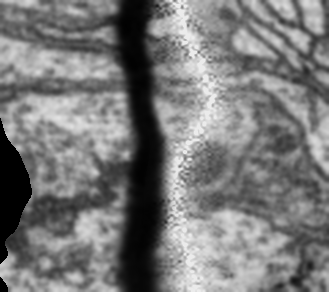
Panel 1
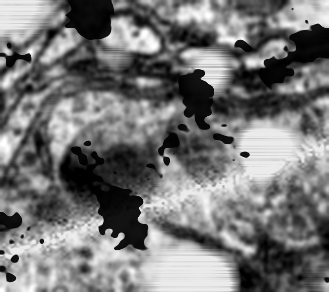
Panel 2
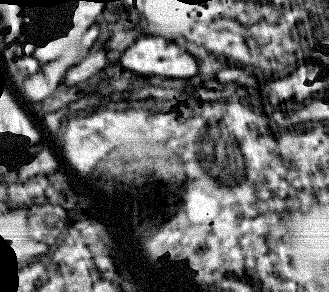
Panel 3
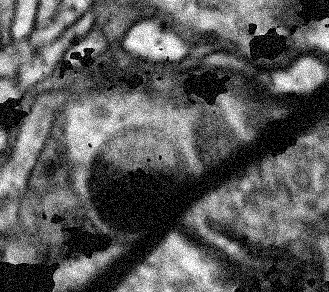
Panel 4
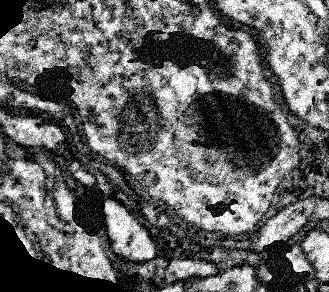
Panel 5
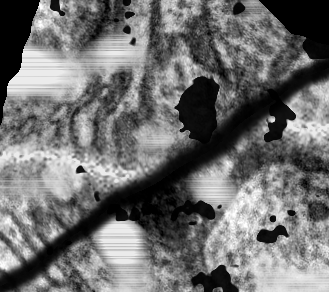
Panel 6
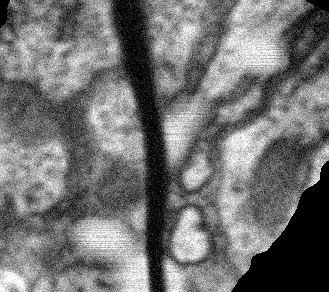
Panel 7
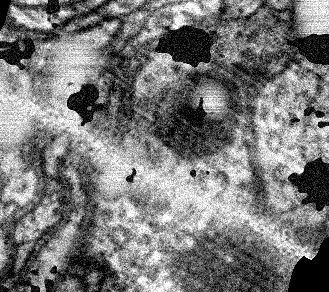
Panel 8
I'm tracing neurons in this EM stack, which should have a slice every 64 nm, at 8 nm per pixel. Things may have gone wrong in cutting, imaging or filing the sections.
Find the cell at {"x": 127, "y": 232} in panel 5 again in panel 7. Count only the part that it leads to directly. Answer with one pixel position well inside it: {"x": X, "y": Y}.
{"x": 188, "y": 241}

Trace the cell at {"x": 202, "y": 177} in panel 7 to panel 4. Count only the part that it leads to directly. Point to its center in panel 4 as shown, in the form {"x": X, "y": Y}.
{"x": 219, "y": 59}

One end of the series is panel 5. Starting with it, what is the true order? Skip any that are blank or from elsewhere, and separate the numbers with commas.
5, 3, 4, 2, 8, 6, 1, 7

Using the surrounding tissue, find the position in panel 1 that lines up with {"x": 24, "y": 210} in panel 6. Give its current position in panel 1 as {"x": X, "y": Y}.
{"x": 226, "y": 7}

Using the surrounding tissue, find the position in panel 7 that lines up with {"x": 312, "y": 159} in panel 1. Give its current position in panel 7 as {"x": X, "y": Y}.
{"x": 76, "y": 272}

